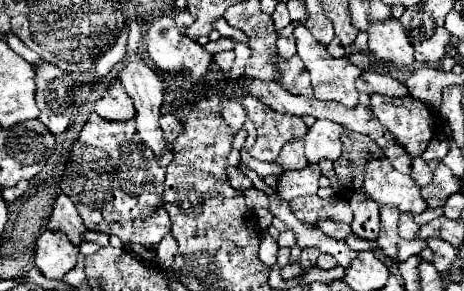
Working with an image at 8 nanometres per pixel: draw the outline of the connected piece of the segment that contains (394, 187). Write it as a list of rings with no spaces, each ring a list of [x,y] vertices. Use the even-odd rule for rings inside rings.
[[[386,157],[366,163],[362,189],[376,203],[398,207],[402,213],[418,215],[426,209],[420,187],[408,175],[398,173]]]

